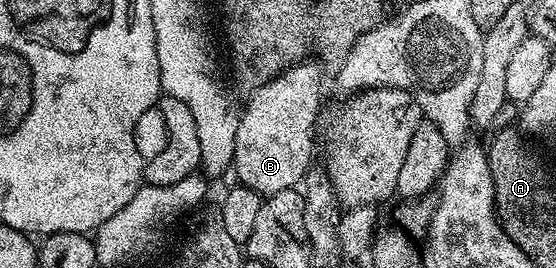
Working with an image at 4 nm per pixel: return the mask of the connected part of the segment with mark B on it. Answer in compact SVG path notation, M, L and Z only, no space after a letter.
M300 62L292 68L286 68L280 76L273 77L250 93L247 105L239 112L237 126L237 146L233 173L242 187L253 190L264 198L277 194L281 190L289 190L304 183L305 177L312 167L311 151L316 151L315 119L319 116L319 72L321 68L315 62Z

